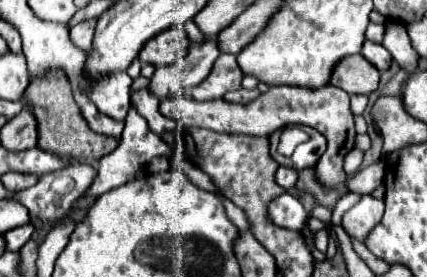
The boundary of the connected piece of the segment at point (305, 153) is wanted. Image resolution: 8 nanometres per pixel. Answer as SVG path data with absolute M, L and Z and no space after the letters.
M304 127L304 131L310 135L310 139L306 143L300 143L294 151L292 157L282 157L276 147L278 147L278 137L280 137L280 131L272 133L270 135L270 153L272 157L284 165L284 167L292 167L292 169L304 169L304 167L314 167L318 163L318 159L322 157L322 153L326 151L326 139L322 133L318 133L316 129L312 127Z

